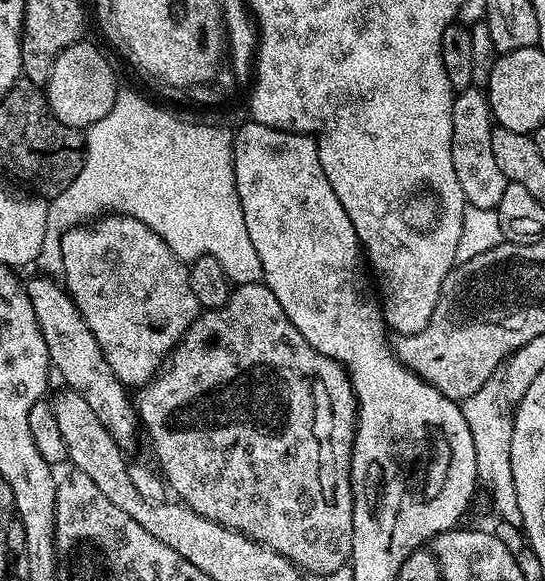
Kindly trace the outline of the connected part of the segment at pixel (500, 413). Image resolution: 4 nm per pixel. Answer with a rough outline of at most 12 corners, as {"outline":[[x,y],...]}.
{"outline":[[501,383],[461,401],[478,479],[515,530],[514,418]]}

